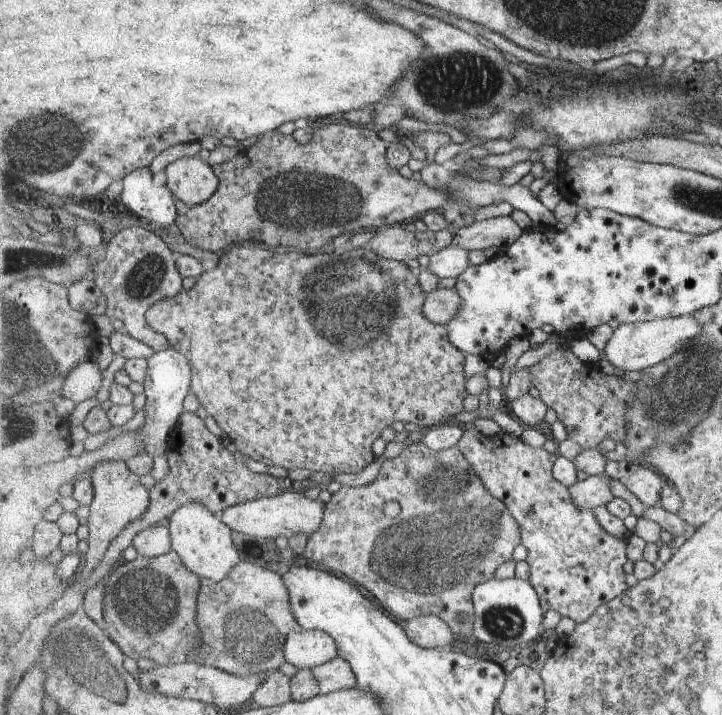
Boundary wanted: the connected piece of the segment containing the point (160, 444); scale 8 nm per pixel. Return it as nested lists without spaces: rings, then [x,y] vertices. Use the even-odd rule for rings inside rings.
[[[169,346],[165,350],[156,350],[151,358],[147,358],[147,378],[142,384],[145,397],[142,409],[145,411],[145,418],[139,434],[143,436],[141,439],[145,444],[145,452],[151,456],[166,454],[172,447],[169,438],[183,413],[183,398],[191,392],[191,382],[191,364],[179,349]]]

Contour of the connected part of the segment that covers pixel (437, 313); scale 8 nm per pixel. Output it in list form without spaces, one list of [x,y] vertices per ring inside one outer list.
[[[438,288],[427,293],[423,314],[435,324],[447,325],[461,308],[461,296],[457,288]]]

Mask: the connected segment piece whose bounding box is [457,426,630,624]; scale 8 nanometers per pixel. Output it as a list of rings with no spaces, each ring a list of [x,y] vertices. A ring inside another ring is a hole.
[[[470,426],[465,427],[463,438],[457,446],[465,452],[474,471],[481,476],[492,496],[504,502],[516,518],[516,523],[522,530],[522,544],[528,550],[525,560],[532,568],[530,581],[540,593],[544,612],[556,610],[579,624],[595,614],[602,604],[611,602],[628,590],[629,572],[625,572],[623,568],[625,564],[629,564],[627,536],[609,534],[597,520],[594,511],[580,509],[573,502],[570,487],[561,484],[561,481],[555,480],[553,476],[553,464],[559,457],[557,453],[547,452],[542,447],[531,447],[520,437],[504,431],[488,437]]]

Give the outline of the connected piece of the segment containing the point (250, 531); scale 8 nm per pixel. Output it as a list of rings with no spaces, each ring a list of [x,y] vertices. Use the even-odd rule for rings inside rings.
[[[287,490],[275,496],[247,500],[243,504],[233,504],[225,508],[220,517],[231,530],[248,536],[273,539],[284,536],[287,539],[293,538],[296,534],[304,533],[307,537],[315,534],[321,528],[321,522],[325,520],[325,508],[327,508],[327,503],[319,499],[309,498],[301,492]]]

